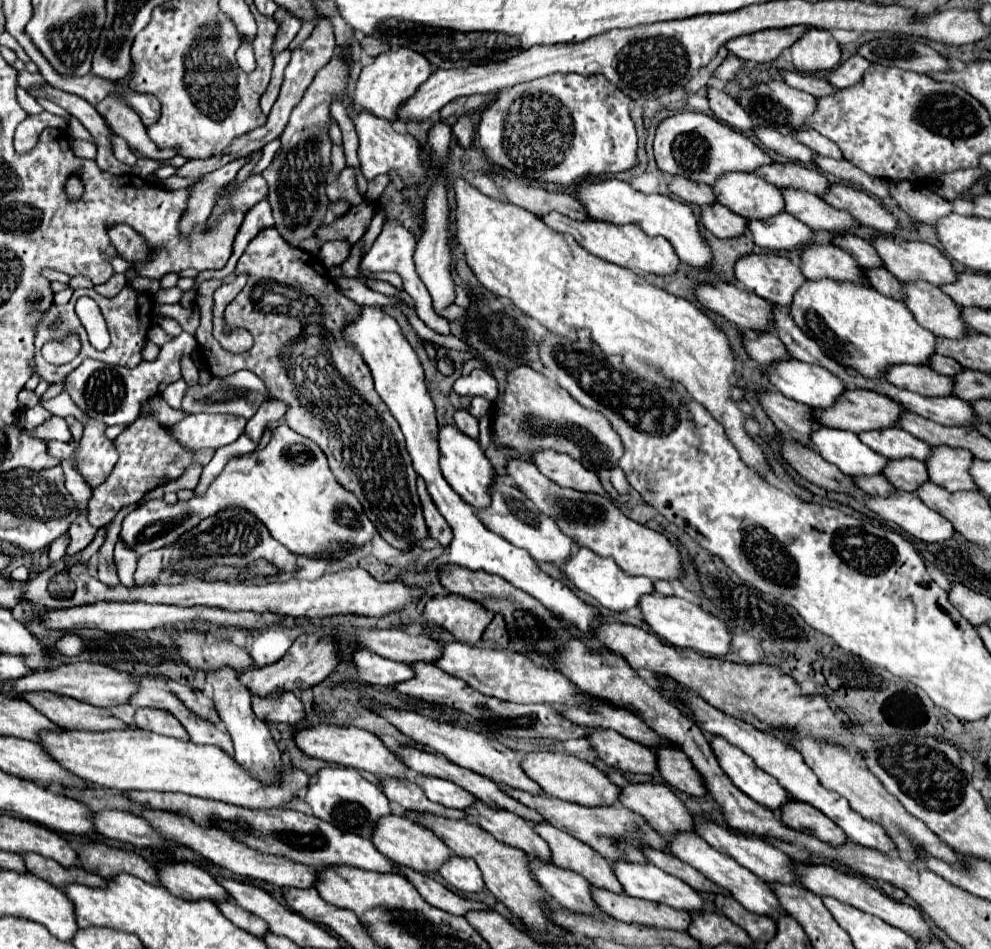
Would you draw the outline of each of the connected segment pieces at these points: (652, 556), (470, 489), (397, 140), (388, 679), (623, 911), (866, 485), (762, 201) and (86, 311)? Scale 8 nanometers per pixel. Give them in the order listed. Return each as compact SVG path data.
M510 461L508 475L516 483L520 491L526 493L528 499L542 511L554 517L568 537L576 537L582 547L592 549L600 557L614 557L616 565L628 575L644 575L652 581L656 579L682 579L682 557L678 549L662 535L644 525L638 525L630 517L626 517L610 499L594 495L594 493L580 493L572 489L560 489L548 477L544 477L534 463L526 461Z
M452 425L438 429L438 441L440 441L440 469L442 469L444 479L466 503L470 503L476 509L486 509L490 505L496 471L494 471L492 463L486 459L478 441L464 437L464 433L460 433Z
M350 97L346 99L346 105L348 105L348 113L356 125L358 137L360 137L358 157L362 163L362 173L366 175L368 181L380 173L390 173L390 171L396 171L402 177L406 187L418 187L420 183L426 181L428 167L424 167L424 163L420 159L420 145L412 135L402 135L402 133L394 131L388 121L372 117L372 113L356 113Z
M356 651L354 665L358 669L358 679L368 685L396 685L414 677L410 665L384 659L370 651Z
M592 887L590 891L596 907L618 921L640 923L648 927L660 927L660 929L676 929L676 931L686 931L690 925L688 911L680 911L644 899L632 899L626 893L612 893L598 887Z
M858 475L852 477L852 483L860 489L864 489L866 495L890 495L894 491L892 485L888 485L888 481L882 475Z
M722 173L712 189L718 203L746 219L768 219L784 211L782 193L756 173Z
M81 297L76 302L75 312L86 332L92 332L91 345L103 346L105 350L109 346L109 333L97 303L89 297Z

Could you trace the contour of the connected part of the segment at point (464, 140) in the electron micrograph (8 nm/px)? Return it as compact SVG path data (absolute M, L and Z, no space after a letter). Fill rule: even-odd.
M478 111L476 115L464 115L464 117L460 117L458 123L454 125L452 131L454 131L454 135L458 137L460 145L464 145L464 147L472 145L472 139L474 139L474 133L476 133L476 121L478 121L478 117L480 117L480 111Z

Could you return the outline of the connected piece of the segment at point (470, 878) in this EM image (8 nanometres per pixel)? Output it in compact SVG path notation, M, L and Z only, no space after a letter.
M452 855L446 863L442 863L438 873L446 879L448 885L452 885L452 887L456 887L460 891L480 893L484 889L484 881L482 881L480 869L474 863L474 859L470 859L470 857Z

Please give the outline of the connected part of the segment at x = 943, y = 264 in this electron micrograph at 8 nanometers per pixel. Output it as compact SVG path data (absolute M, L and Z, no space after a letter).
M876 235L872 237L872 247L876 249L878 257L882 259L884 267L898 279L898 281L914 281L914 279L924 279L932 285L944 285L956 281L956 271L952 263L930 243L924 241L896 241L886 235Z

